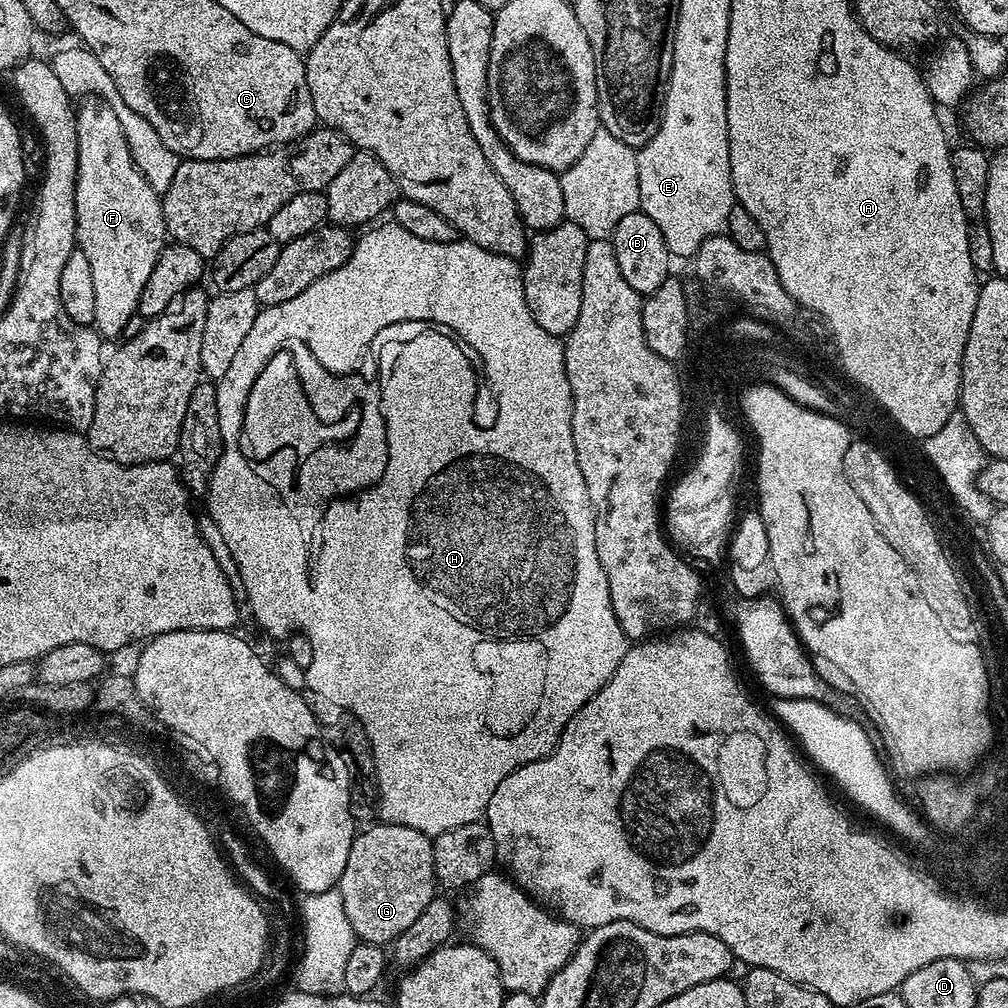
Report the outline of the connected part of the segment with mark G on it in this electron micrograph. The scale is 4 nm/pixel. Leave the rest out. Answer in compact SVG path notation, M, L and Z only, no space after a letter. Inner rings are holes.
M376 822L368 827L372 826L373 828L368 828L365 832L363 829L353 840L350 858L346 858L346 870L342 870L338 891L342 906L346 910L346 918L350 918L350 926L357 941L388 946L403 932L410 930L410 925L418 918L418 914L422 914L422 910L426 910L430 901L437 895L438 885L432 853L433 837L401 824Z

